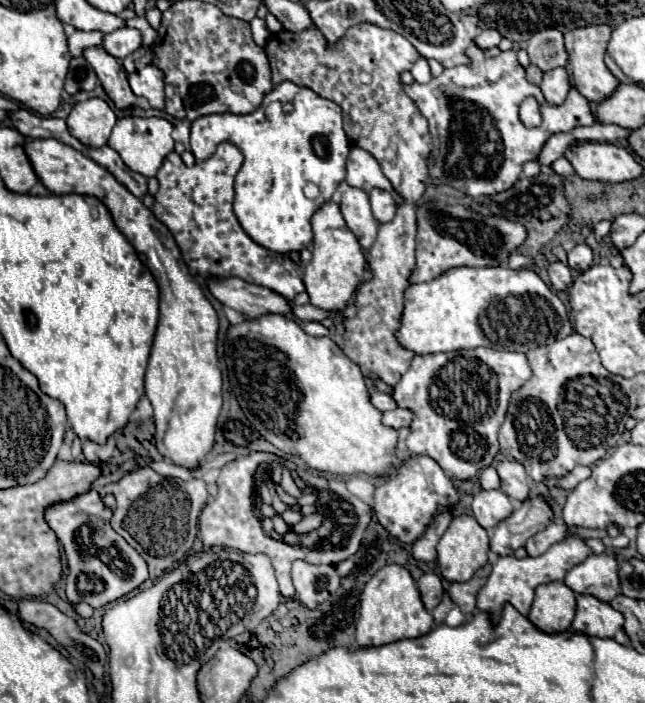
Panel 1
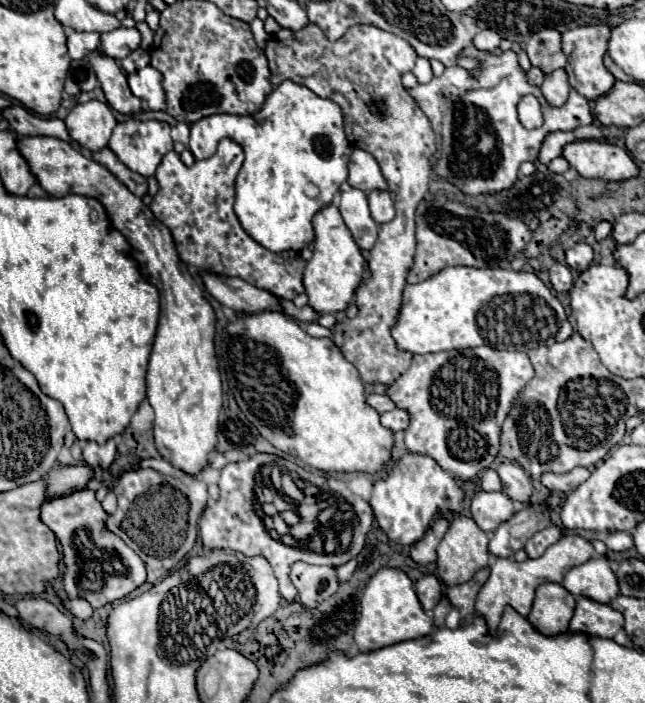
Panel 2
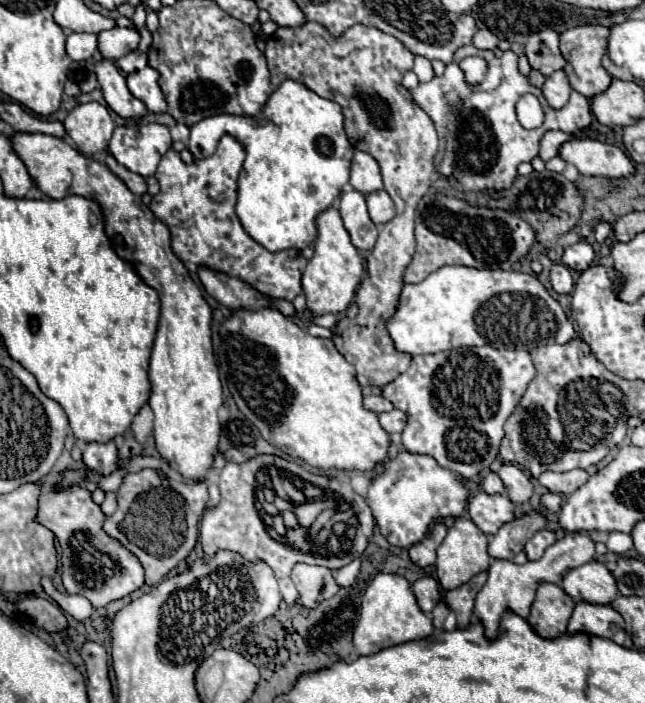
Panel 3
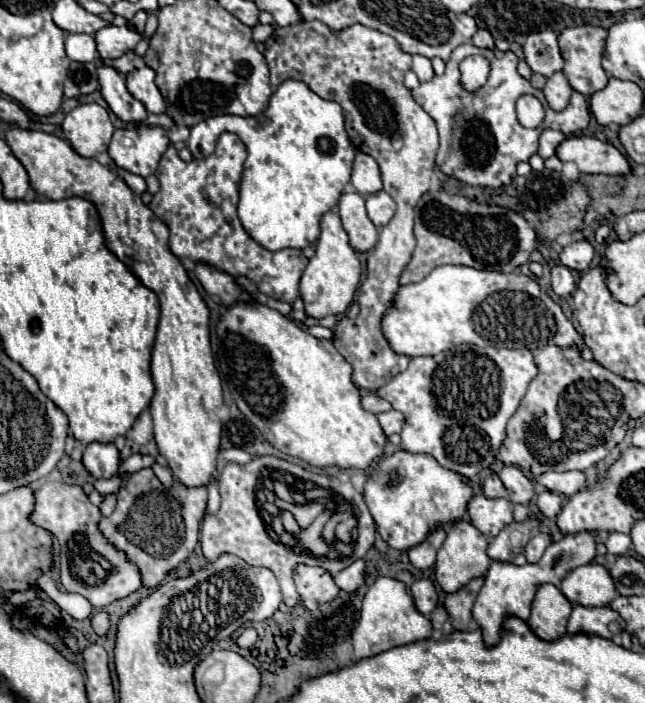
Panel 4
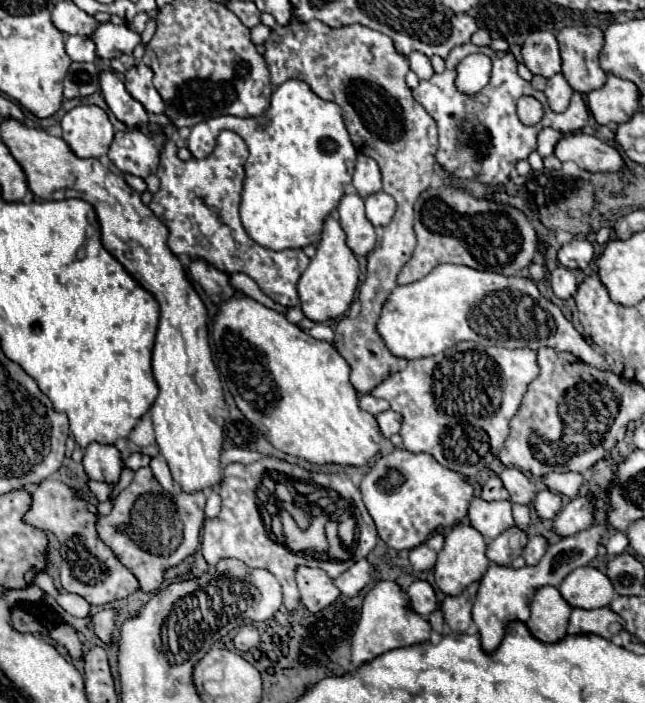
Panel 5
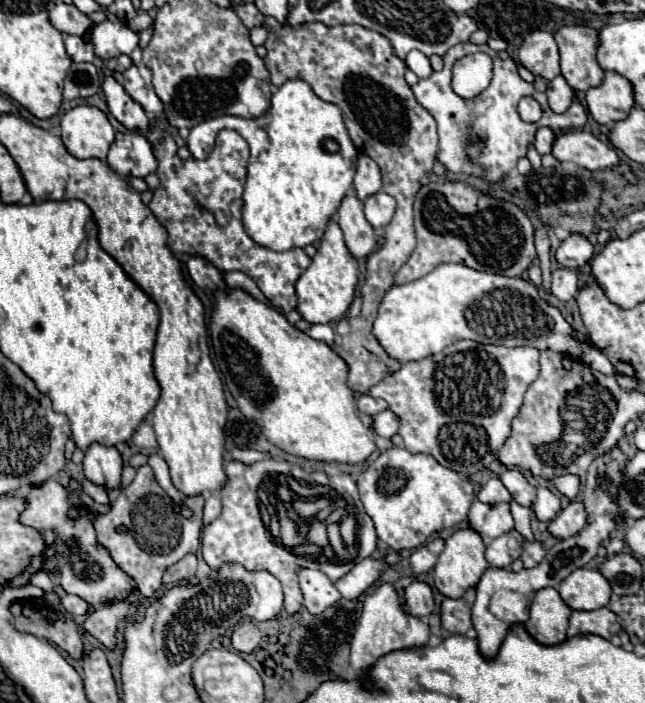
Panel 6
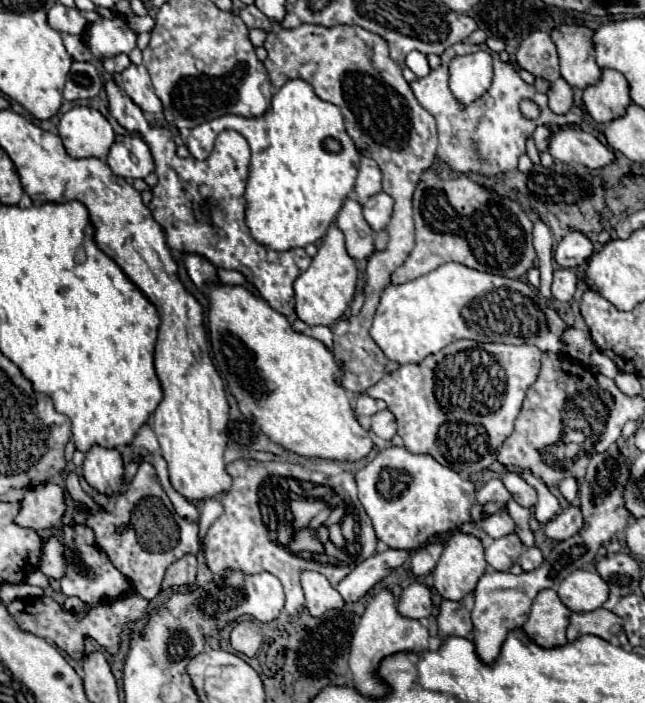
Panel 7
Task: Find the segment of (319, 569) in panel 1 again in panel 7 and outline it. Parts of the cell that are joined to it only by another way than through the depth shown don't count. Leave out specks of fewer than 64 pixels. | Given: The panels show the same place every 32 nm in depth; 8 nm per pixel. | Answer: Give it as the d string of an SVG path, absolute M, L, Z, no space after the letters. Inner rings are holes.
M318 572L302 574L302 588L306 594L306 608L312 616L322 616L328 610L344 610L342 596Z

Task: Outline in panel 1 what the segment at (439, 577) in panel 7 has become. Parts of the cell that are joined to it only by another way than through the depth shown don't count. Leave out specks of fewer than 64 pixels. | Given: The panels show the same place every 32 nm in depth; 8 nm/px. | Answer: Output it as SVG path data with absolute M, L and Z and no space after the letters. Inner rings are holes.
M458 514L452 518L448 530L438 544L438 568L444 580L448 582L468 582L476 570L488 562L488 532L480 528L474 516Z

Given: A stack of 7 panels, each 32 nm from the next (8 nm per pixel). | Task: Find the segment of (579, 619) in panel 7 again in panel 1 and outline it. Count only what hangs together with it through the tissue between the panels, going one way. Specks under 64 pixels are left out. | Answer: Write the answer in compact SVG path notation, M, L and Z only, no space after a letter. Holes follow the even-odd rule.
M576 596L578 606L576 606L576 616L572 620L572 630L588 634L588 636L598 636L598 638L612 638L622 626L624 626L624 616L614 610L610 604L600 602L592 596Z

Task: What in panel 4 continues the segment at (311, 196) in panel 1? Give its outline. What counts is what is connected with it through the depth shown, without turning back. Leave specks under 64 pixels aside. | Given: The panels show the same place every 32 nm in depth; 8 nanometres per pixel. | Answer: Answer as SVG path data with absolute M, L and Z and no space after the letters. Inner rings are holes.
M286 80L282 82L276 92L270 96L268 108L260 116L214 116L208 120L202 120L190 130L188 148L194 158L206 158L214 152L218 136L230 130L240 136L240 140L248 148L246 168L242 174L240 184L240 202L238 202L238 216L242 220L244 230L256 240L260 246L268 250L284 250L284 248L306 248L318 242L320 236L320 218L330 212L342 192L344 186L350 182L352 176L352 164L356 150L346 134L342 108L332 100L322 100L318 94L314 94L304 82L300 80Z

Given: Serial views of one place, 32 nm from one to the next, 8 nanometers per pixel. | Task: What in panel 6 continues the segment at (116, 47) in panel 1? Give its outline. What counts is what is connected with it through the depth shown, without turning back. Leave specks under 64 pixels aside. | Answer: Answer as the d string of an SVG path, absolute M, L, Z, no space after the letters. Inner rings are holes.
M104 20L90 28L90 42L94 46L94 54L108 60L120 54L130 54L138 46L138 34L132 32L124 22Z

